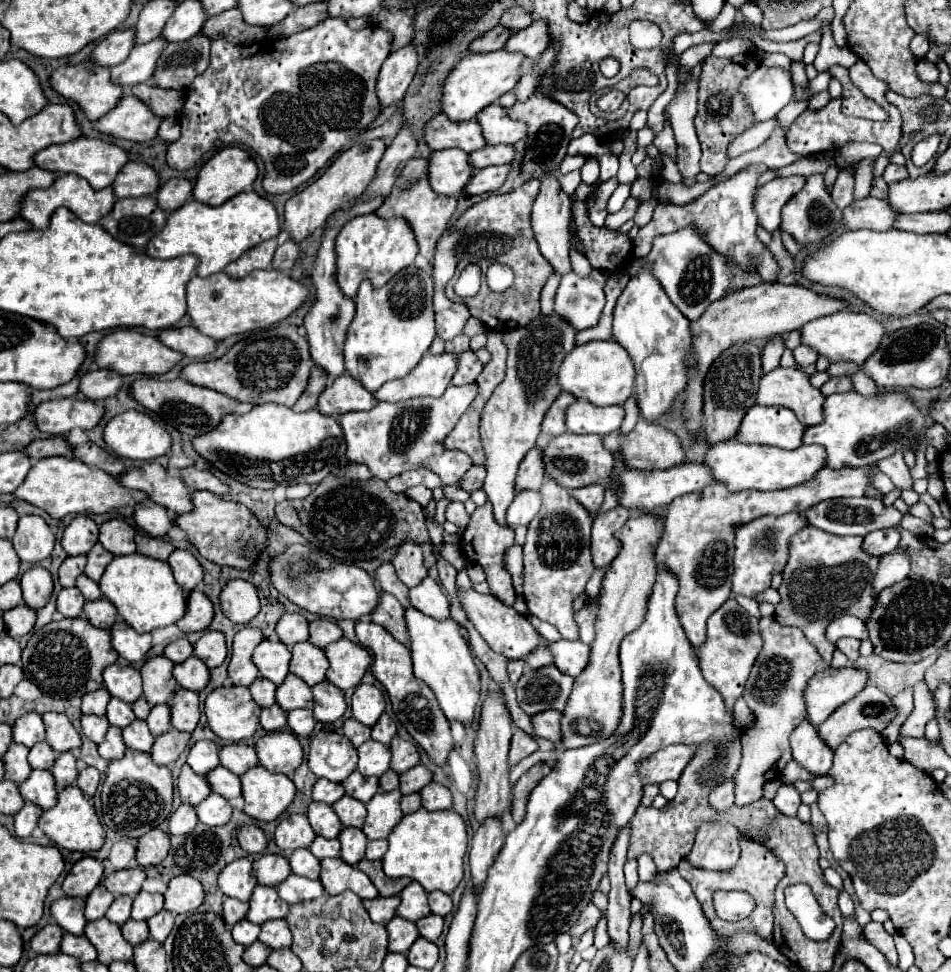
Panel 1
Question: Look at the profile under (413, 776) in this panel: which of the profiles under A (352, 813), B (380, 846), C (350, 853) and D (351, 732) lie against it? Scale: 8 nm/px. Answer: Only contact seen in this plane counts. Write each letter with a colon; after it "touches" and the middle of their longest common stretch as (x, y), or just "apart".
A: apart
B: apart
C: apart
D: apart

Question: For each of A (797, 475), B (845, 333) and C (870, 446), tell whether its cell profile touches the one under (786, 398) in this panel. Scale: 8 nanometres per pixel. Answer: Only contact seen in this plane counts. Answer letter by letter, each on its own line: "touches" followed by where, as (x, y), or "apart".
A: apart
B: apart
C: touches (822, 415)

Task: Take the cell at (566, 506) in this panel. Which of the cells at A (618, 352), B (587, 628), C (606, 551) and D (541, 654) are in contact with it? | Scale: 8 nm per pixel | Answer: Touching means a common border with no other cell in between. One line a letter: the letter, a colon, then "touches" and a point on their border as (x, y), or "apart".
A: apart
B: touches (576, 625)
C: touches (589, 542)
D: apart

